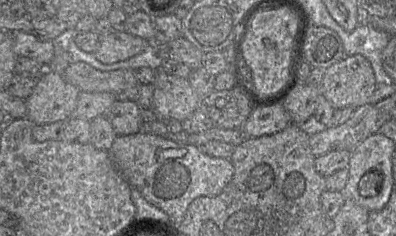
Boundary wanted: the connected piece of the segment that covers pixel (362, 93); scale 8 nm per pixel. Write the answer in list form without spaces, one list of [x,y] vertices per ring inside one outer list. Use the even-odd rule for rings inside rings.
[[[345,56],[324,70],[320,94],[334,109],[356,109],[369,101],[377,86],[374,71],[365,57]]]

